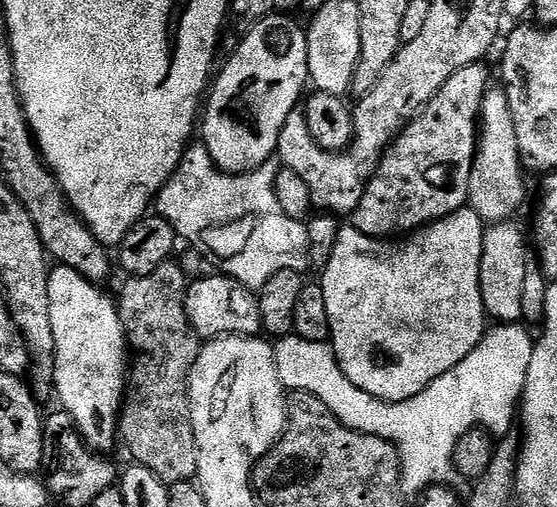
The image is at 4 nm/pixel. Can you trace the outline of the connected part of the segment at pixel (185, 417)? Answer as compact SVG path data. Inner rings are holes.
M168 261L156 269L156 273L148 273L148 277L136 277L135 279L127 278L126 284L122 287L122 292L116 295L116 306L118 316L122 322L122 327L126 331L126 342L129 350L132 352L132 362L128 367L128 386L122 405L120 416L120 443L126 446L126 451L131 455L133 462L139 467L150 469L160 477L160 481L167 485L175 483L188 483L197 476L198 473L198 450L196 449L196 433L192 429L192 413L190 412L190 374L194 368L198 355L202 352L204 343L196 333L196 329L190 323L190 318L186 312L186 288L188 286L187 277L181 271L179 264L174 261Z

